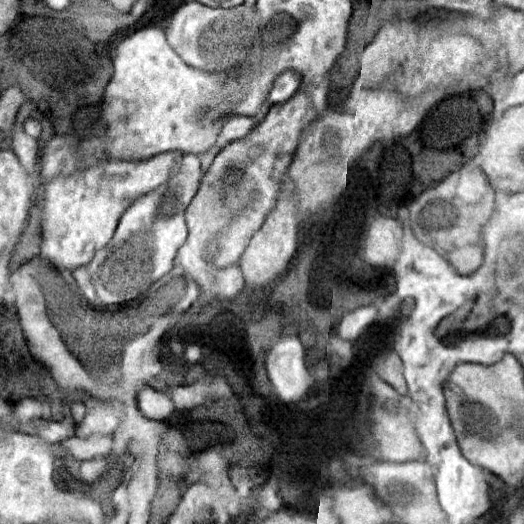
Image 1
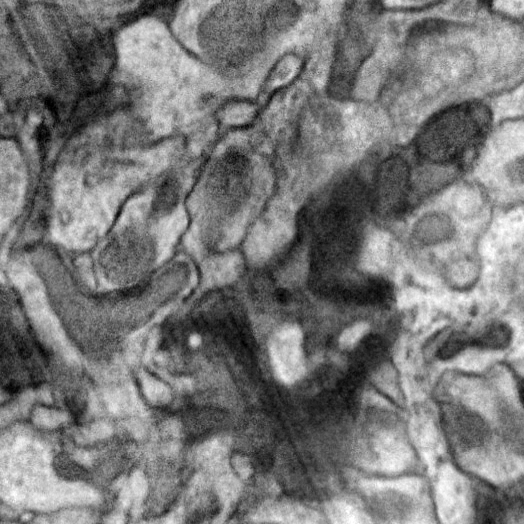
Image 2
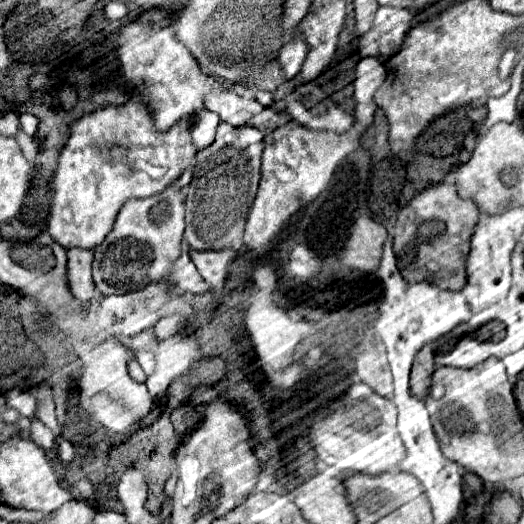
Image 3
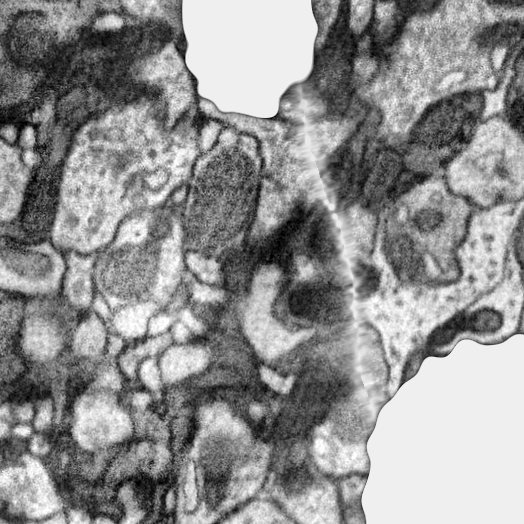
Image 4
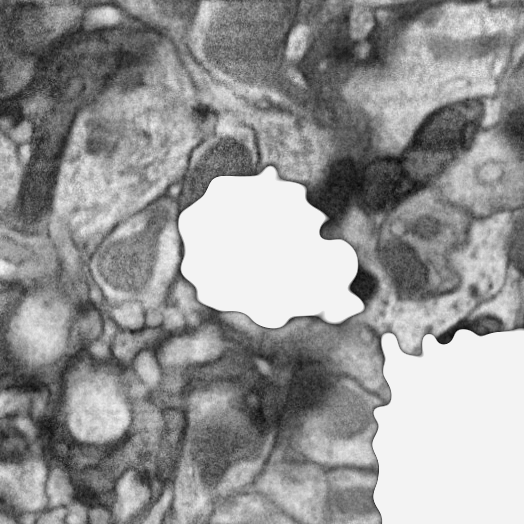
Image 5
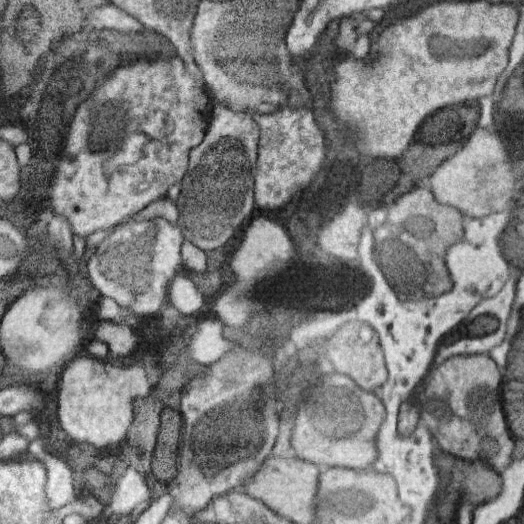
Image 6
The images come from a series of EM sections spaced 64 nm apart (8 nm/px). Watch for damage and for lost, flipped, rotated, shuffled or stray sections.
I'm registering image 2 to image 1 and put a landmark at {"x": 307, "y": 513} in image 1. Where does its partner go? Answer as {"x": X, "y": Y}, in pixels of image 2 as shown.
{"x": 309, "y": 500}

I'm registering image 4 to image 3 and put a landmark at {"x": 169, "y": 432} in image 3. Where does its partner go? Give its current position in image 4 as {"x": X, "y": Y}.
{"x": 171, "y": 440}

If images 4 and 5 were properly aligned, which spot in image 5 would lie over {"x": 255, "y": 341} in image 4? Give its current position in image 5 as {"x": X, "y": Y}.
{"x": 253, "y": 333}

